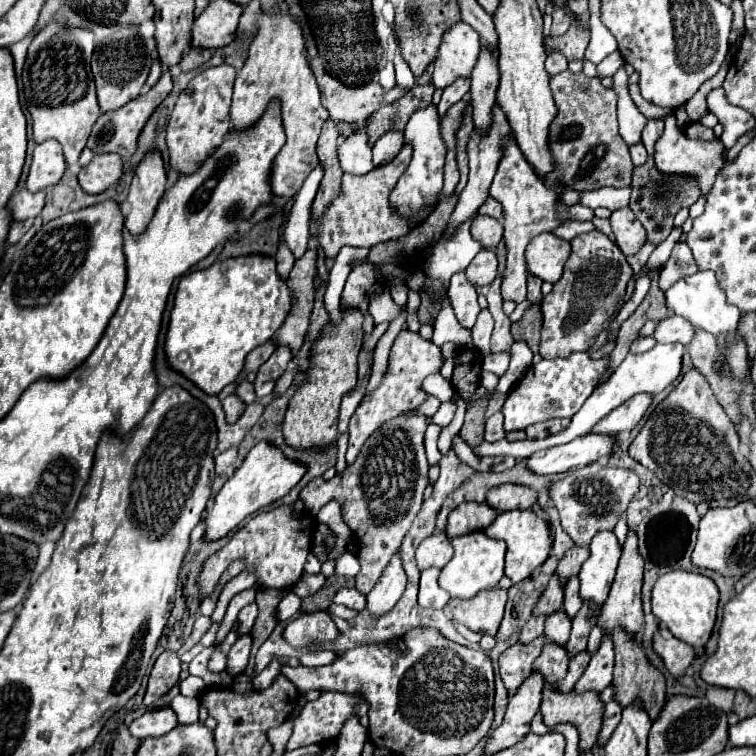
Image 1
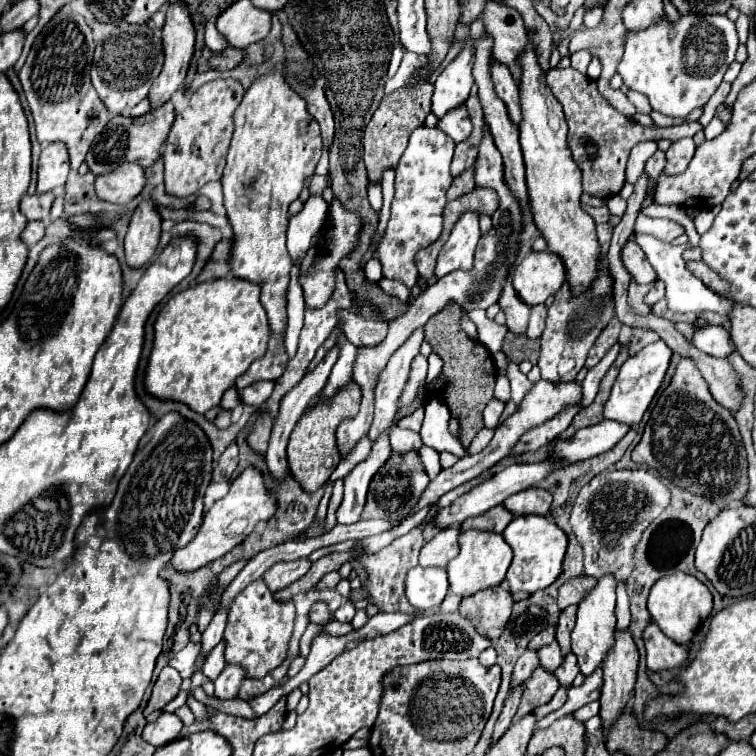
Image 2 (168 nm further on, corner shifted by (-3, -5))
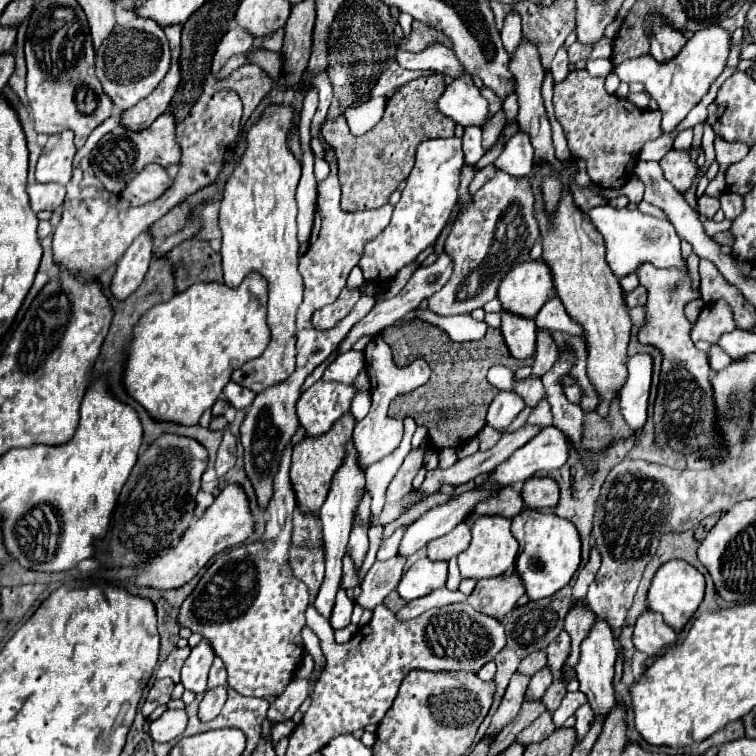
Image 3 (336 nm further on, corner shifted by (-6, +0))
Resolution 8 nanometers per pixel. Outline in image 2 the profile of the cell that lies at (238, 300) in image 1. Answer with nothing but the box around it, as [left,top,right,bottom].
[144,277,272,413]

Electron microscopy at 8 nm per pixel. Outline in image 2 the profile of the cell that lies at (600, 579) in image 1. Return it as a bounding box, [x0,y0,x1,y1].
[572,575,616,675]

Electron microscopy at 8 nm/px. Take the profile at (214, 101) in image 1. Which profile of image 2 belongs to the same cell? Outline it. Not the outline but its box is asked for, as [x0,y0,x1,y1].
[162,79,244,197]

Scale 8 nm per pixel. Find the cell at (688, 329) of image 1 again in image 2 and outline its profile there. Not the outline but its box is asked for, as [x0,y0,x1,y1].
[692,323,734,357]

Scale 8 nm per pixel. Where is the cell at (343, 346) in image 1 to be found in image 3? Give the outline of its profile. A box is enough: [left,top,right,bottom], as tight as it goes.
[291,414,355,516]

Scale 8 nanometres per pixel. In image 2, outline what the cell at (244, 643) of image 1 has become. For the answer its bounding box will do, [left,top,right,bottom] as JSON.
[214,663,246,699]

